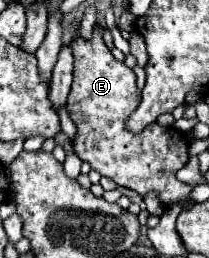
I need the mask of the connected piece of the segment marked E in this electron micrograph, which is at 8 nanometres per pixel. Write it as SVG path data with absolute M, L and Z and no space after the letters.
M101 24L93 26L93 36L83 38L79 28L73 26L73 88L67 100L67 110L77 126L75 154L89 162L93 170L101 176L111 178L117 186L127 186L145 196L149 190L157 190L163 204L169 208L175 202L185 202L191 186L177 180L177 170L189 160L187 138L175 128L163 128L159 124L149 124L139 134L133 134L125 122L129 114L139 106L139 90L135 86L135 72L123 62L117 62L103 42L105 28Z

